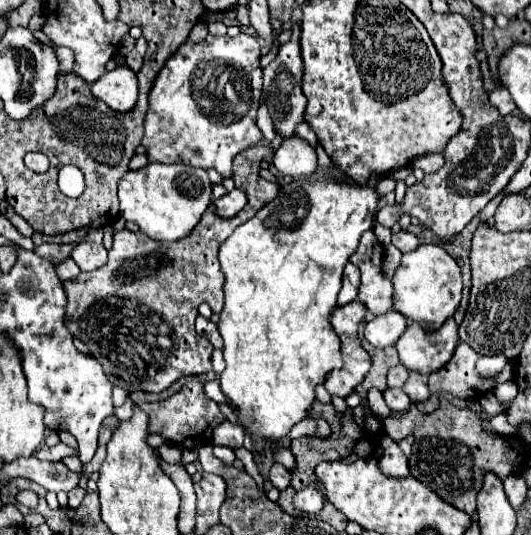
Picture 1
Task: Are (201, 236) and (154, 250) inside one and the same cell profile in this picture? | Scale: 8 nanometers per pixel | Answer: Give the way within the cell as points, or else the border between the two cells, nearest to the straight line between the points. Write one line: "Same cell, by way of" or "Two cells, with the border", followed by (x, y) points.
Same cell, by way of (159, 250)

